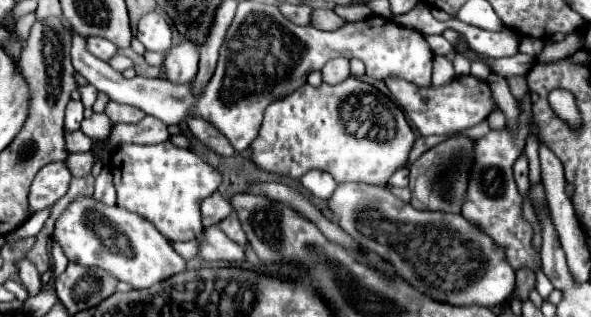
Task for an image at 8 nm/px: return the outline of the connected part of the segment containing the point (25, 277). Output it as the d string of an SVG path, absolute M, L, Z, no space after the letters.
M29 259L19 261L19 277L21 277L21 281L23 281L29 297L39 295L39 291L41 291L41 279L39 279L39 273L37 273L37 269L33 267L33 263Z

